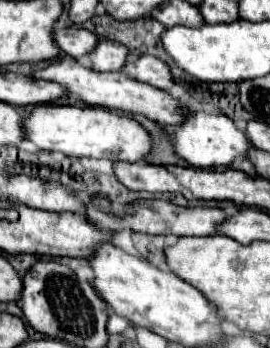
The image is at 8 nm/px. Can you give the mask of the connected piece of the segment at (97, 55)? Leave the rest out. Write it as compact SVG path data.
M100 39L88 57L92 61L94 71L120 71L126 55L128 49L124 49L124 45L120 45L118 41Z

